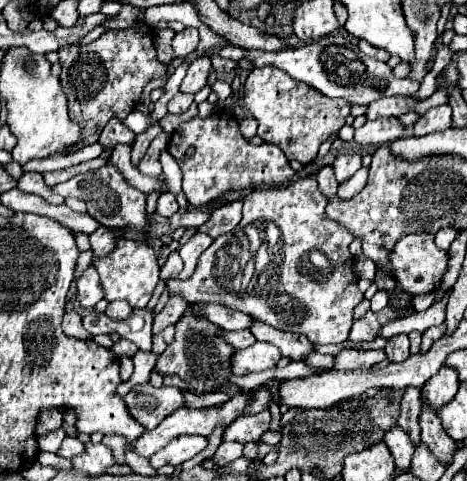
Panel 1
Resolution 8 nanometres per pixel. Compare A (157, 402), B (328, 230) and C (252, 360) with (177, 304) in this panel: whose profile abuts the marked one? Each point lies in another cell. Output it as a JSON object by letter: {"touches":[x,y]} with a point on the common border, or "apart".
{"A":"apart","B":{"touches":[181,296]},"C":"apart"}

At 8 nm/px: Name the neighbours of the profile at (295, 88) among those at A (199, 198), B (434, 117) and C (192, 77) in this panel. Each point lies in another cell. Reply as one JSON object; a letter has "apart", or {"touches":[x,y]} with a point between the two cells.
{"A":{"touches":[279,148]},"B":"apart","C":"apart"}

